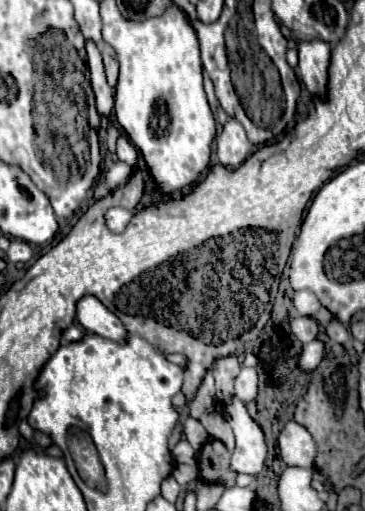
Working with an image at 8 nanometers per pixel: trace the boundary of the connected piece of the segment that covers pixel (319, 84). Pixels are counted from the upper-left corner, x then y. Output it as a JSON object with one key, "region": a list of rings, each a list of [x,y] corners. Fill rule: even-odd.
{"region":[[[324,40],[298,42],[298,78],[314,96],[326,96],[326,72],[330,64],[330,44]]]}

